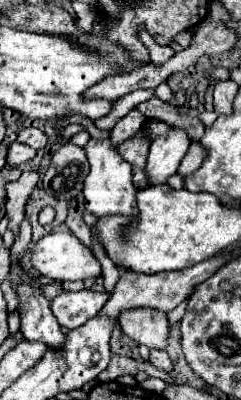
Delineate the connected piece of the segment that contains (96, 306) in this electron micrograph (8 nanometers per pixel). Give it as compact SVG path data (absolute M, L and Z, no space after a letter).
M87 288L81 292L61 292L51 302L51 310L61 326L77 328L95 316L109 300L109 296L109 292L95 292Z

